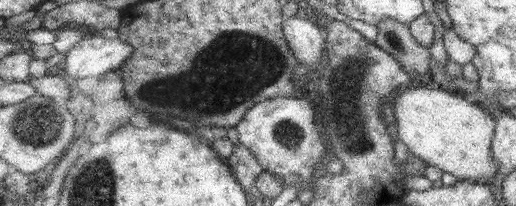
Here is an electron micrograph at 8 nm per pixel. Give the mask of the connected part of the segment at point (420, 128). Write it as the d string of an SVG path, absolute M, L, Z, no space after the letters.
M408 87L400 90L390 103L392 114L395 114L397 139L402 141L416 158L426 164L434 165L458 179L488 182L499 173L498 164L492 156L492 144L495 134L496 111L472 98L456 96L442 89Z

